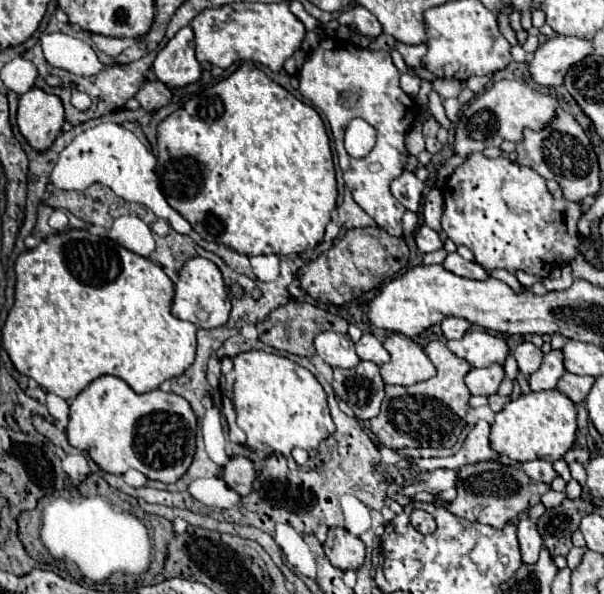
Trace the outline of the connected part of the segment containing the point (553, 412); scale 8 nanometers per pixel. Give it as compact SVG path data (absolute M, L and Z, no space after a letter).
M558 389L538 391L520 395L510 401L500 413L496 413L496 421L490 427L492 449L502 457L508 457L512 463L524 463L532 459L544 459L554 463L564 457L564 453L576 441L576 405Z

